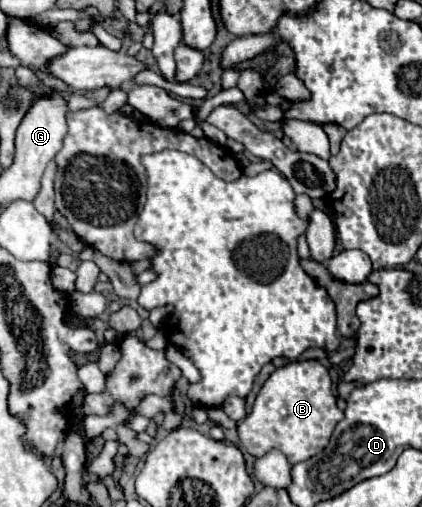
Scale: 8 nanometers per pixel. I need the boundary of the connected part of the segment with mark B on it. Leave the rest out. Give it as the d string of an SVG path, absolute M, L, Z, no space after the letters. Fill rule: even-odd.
M314 359L294 361L278 367L262 385L252 411L238 423L238 437L252 457L278 449L294 465L320 453L328 445L334 425L340 419L344 419L344 413L336 407L328 369Z

